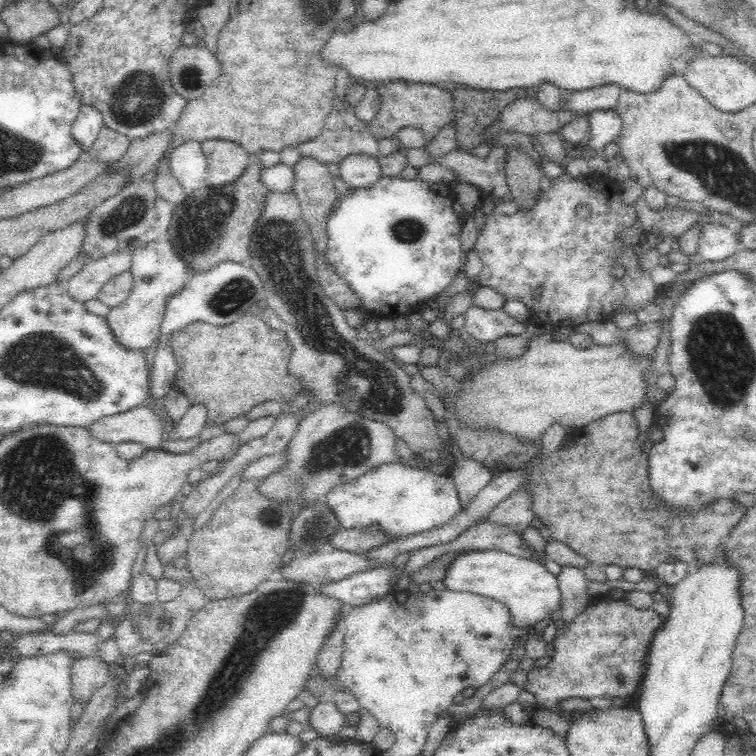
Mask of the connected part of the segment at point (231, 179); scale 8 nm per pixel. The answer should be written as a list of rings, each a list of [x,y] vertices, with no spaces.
[[[220,139],[202,141],[207,158],[207,187],[230,185],[240,179],[252,157],[236,142]]]

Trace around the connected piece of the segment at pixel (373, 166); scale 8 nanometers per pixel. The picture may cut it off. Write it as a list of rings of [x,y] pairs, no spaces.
[[[352,154],[339,166],[342,181],[354,190],[375,186],[384,177],[378,155]]]

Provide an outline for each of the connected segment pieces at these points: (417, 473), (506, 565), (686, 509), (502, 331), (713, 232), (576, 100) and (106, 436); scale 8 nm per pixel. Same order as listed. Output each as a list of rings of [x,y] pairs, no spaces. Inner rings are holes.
[[[394,462],[339,484],[326,495],[326,499],[342,519],[343,528],[378,525],[396,534],[397,538],[442,526],[463,507],[452,474],[436,474],[429,468],[402,466]]]
[[[473,550],[456,560],[443,581],[449,590],[470,590],[504,602],[511,607],[516,623],[527,628],[550,618],[563,601],[558,575],[553,574],[548,566],[534,558],[511,554],[506,550]]]
[[[428,366],[422,367],[422,376],[433,383],[434,389],[438,391],[440,402],[444,406],[444,418],[445,424],[448,429],[449,442],[457,448],[457,452],[461,456],[469,458],[477,462],[480,466],[483,466],[492,477],[500,476],[504,472],[511,472],[511,474],[521,474],[521,481],[517,484],[515,490],[517,492],[523,492],[524,496],[529,498],[529,509],[532,511],[533,516],[536,516],[538,520],[542,520],[542,524],[552,532],[551,538],[568,545],[576,553],[586,557],[588,561],[592,564],[597,564],[598,566],[606,565],[617,565],[622,569],[628,568],[640,568],[641,570],[655,570],[658,566],[665,564],[672,564],[673,561],[678,561],[689,568],[693,566],[700,566],[702,562],[710,562],[714,558],[722,556],[722,545],[720,542],[724,539],[731,528],[736,526],[736,523],[740,520],[740,517],[744,514],[745,507],[736,499],[732,497],[714,497],[713,499],[708,499],[695,507],[690,507],[690,505],[682,505],[678,503],[677,505],[672,505],[664,495],[660,495],[654,487],[652,487],[652,469],[650,469],[650,451],[644,448],[644,441],[646,441],[645,433],[642,432],[642,427],[640,427],[640,421],[634,412],[617,412],[614,414],[608,414],[602,418],[596,419],[592,422],[584,423],[580,426],[571,426],[565,429],[565,436],[562,443],[558,448],[554,448],[552,451],[544,451],[544,432],[540,433],[537,437],[524,437],[520,433],[514,433],[514,431],[506,431],[498,427],[498,425],[490,425],[490,423],[476,423],[472,421],[468,423],[466,419],[460,417],[460,404],[462,404],[462,398],[466,396],[466,387],[464,387],[464,377],[454,378],[454,376],[449,376],[440,367]]]
[[[470,307],[464,318],[464,327],[478,345],[496,341],[502,336],[521,336],[527,332],[526,325],[508,316],[504,309],[484,310]]]
[[[707,222],[699,226],[698,259],[717,261],[732,256],[740,249],[734,238],[734,232],[726,222]]]
[[[616,85],[568,92],[563,99],[563,110],[577,115],[600,110],[617,111],[620,96],[621,90]]]
[[[140,405],[120,414],[97,418],[84,429],[91,439],[98,442],[138,442],[145,449],[156,449],[167,437],[168,425],[148,406]]]

